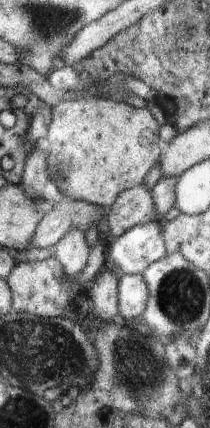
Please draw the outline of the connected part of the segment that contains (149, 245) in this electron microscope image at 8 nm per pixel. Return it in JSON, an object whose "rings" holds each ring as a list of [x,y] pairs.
{"rings":[[[161,220],[134,226],[124,235],[106,241],[105,250],[107,264],[119,275],[142,274],[151,263],[168,254]]]}

